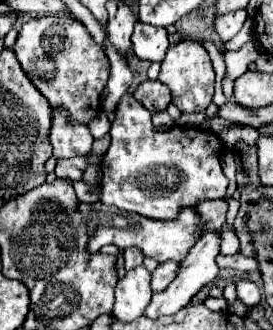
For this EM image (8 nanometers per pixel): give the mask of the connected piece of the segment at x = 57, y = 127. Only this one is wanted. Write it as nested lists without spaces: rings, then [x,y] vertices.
[[[55,111],[51,127],[51,143],[53,155],[57,159],[69,159],[77,155],[89,155],[93,135],[87,129],[87,125],[69,125],[67,115],[63,115],[63,111]]]

